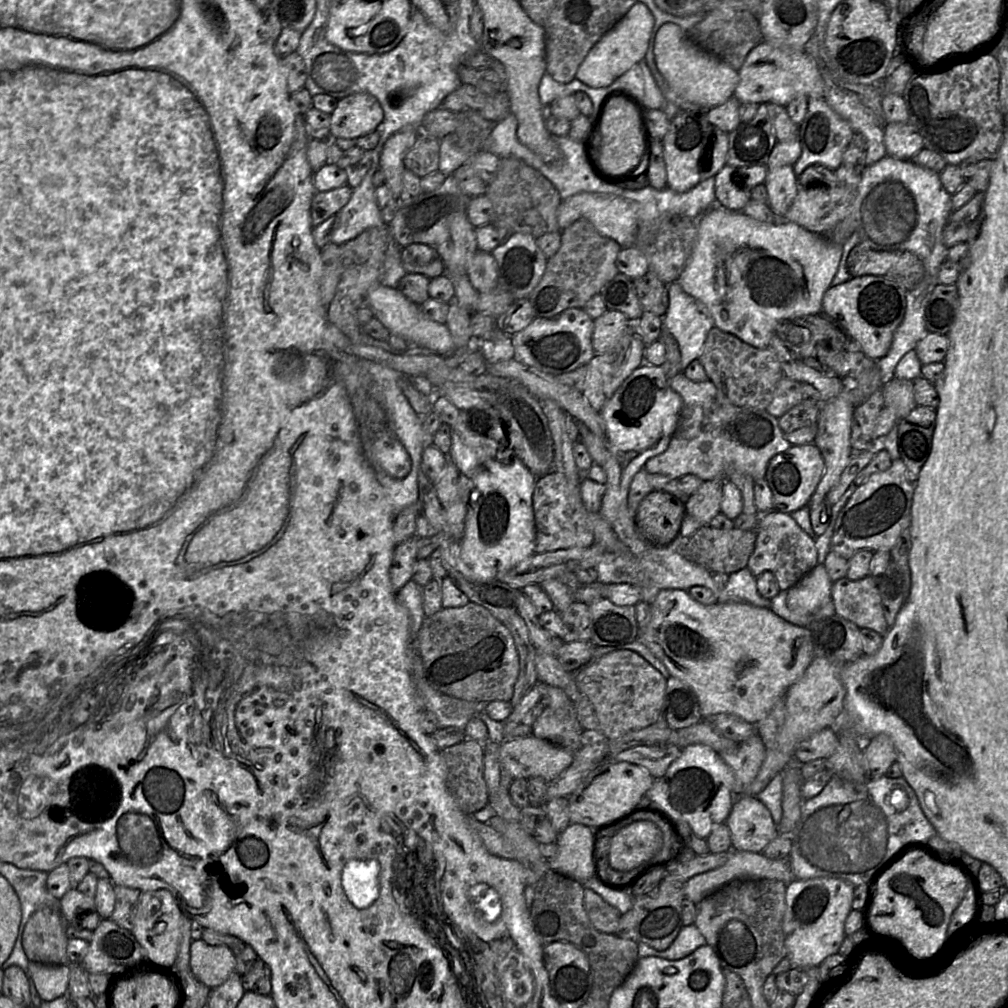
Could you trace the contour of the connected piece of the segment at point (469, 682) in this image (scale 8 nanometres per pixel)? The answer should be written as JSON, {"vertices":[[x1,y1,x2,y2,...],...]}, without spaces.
{"vertices":[[469,602,462,607,442,608,434,615,426,616,417,635,413,636,412,649,416,650,420,656,424,677,427,683,435,690,469,702,511,701,520,671,519,655,510,631,483,606]]}

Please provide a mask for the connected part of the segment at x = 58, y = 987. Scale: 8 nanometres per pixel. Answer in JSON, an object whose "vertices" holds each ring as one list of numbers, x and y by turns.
{"vertices":[[29,961,28,971,42,1001,52,1001,67,992,70,973,68,964,47,965]]}

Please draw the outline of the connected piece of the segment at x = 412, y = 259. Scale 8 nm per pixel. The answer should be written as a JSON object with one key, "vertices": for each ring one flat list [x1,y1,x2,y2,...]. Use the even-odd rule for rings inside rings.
{"vertices":[[412,243,401,247,400,260,407,273,417,273,429,279,445,273,445,264,434,246]]}

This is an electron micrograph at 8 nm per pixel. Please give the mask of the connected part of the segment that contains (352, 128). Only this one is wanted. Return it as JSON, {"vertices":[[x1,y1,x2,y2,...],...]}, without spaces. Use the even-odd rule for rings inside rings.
{"vertices":[[357,92,337,101,337,106,330,114,330,135,335,138,357,139,376,130,383,120,383,110,377,98,367,92]]}

